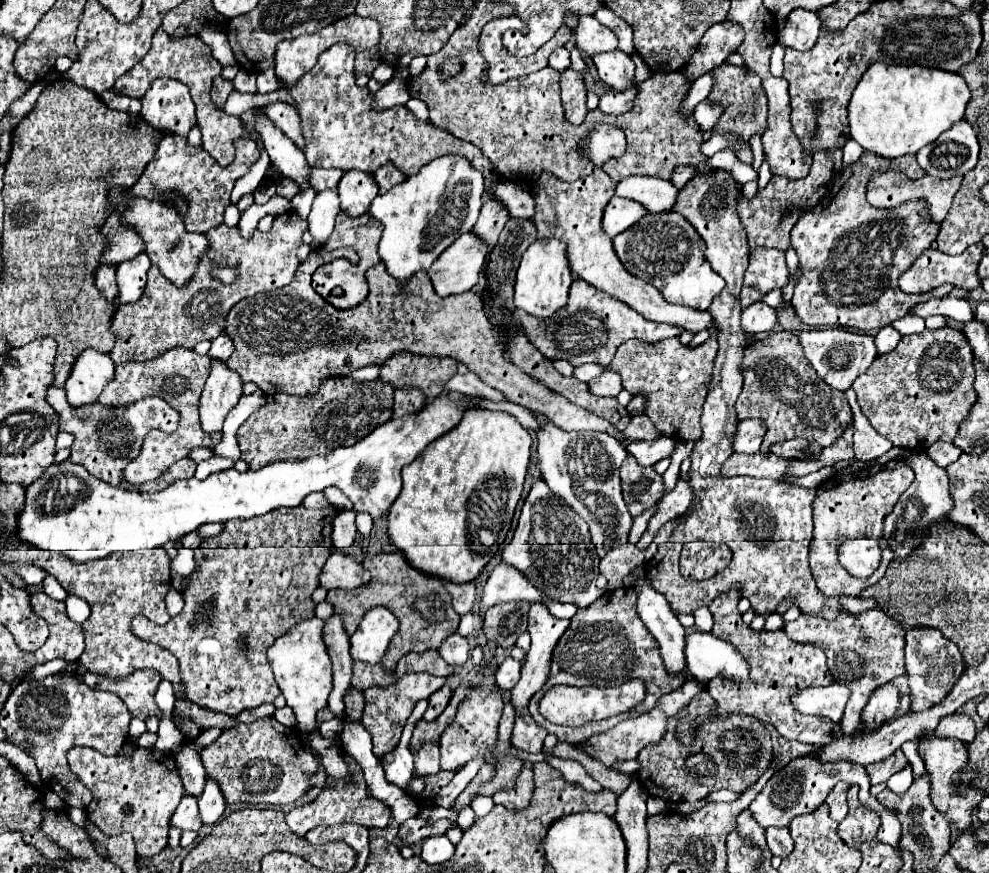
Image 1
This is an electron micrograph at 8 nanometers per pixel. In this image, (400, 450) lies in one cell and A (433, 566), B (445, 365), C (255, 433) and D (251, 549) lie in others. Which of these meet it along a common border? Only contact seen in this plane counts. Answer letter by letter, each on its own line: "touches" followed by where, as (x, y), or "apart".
A: touches (419, 456)
B: touches (436, 396)
C: touches (321, 454)
D: touches (263, 513)

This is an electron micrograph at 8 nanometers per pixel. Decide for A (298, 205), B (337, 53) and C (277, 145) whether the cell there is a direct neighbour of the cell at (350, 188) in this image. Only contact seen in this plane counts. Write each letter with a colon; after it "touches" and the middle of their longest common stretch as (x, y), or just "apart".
A: apart
B: touches (359, 170)
C: apart

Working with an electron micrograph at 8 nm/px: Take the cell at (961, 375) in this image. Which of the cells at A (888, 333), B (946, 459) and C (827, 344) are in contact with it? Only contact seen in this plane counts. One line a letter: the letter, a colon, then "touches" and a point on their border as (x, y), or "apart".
A: touches (893, 349)
B: touches (937, 441)
C: touches (865, 371)

